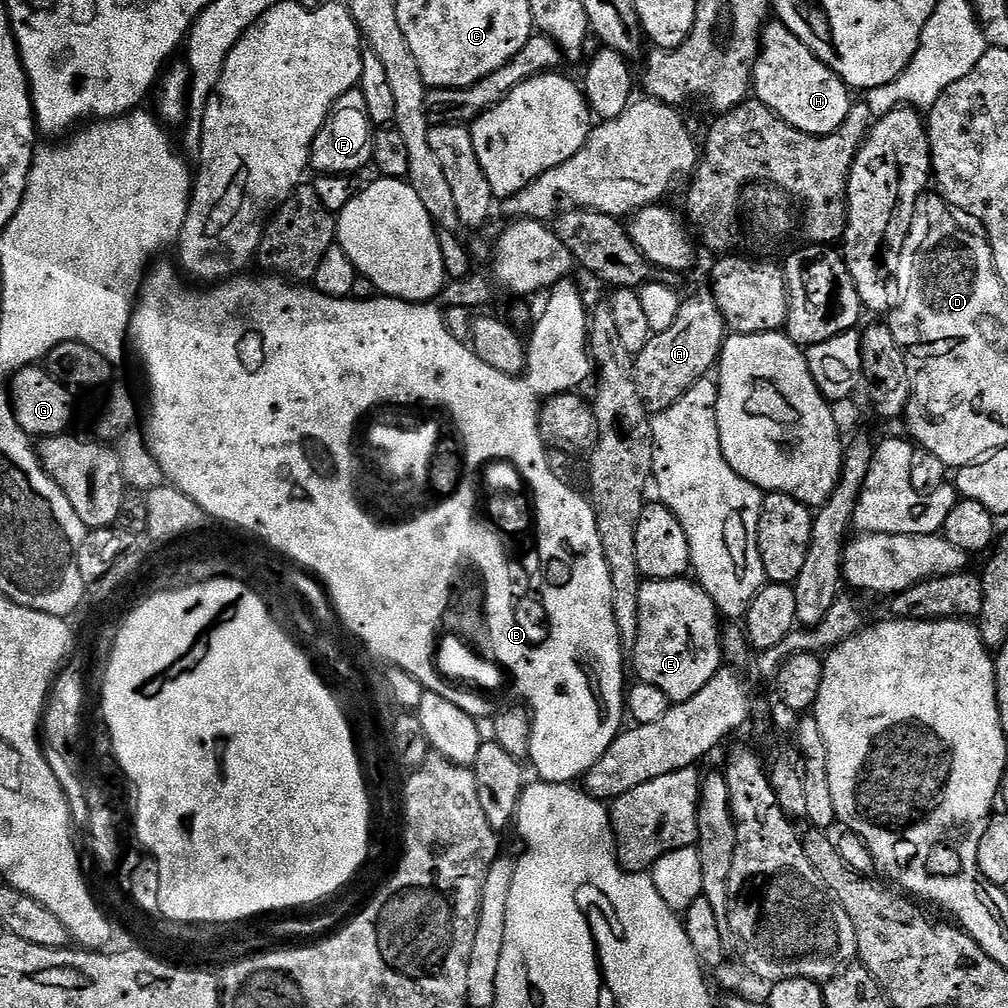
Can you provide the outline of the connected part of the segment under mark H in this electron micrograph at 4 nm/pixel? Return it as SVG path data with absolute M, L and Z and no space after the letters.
M769 22L760 33L760 51L752 67L752 87L755 99L778 114L790 126L811 136L825 136L850 114L853 93L838 74L834 74L785 24Z

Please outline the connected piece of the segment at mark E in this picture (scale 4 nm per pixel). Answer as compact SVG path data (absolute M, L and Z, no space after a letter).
M677 578L674 580L649 580L645 579L640 585L638 594L638 638L630 648L630 664L636 667L639 683L656 686L668 696L672 704L681 704L722 667L722 621L721 613L710 598L706 589L692 578Z

